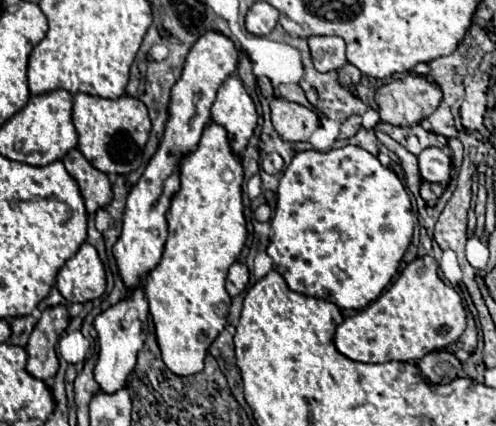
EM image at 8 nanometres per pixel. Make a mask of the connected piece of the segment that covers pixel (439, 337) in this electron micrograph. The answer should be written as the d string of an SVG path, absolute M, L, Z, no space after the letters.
M424 255L406 265L396 283L372 305L344 319L344 323L336 327L334 345L342 355L360 363L414 363L432 349L444 349L454 343L464 329L466 311L460 295L438 277L436 259Z

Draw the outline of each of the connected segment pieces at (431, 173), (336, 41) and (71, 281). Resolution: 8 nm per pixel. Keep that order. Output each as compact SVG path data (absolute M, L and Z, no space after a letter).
M428 147L418 155L418 167L422 179L430 183L448 183L452 175L452 163L450 157L444 153L444 149Z
M310 37L308 39L314 67L322 73L346 65L346 43L340 37Z
M84 243L80 251L70 261L66 261L56 277L56 287L70 303L86 303L98 299L104 293L104 265L90 243Z

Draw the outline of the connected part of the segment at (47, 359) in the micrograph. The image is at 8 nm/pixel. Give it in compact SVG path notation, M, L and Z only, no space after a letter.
M62 305L42 311L42 317L36 323L34 331L30 333L30 339L26 345L26 351L28 351L26 371L32 377L40 381L48 381L56 375L60 367L60 361L56 357L56 343L64 333L64 329L68 327L68 321L70 321L68 309Z

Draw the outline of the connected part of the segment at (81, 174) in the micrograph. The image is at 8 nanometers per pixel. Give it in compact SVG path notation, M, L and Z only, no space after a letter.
M72 149L64 159L62 159L66 171L76 179L80 193L86 203L88 215L94 215L98 209L108 207L112 201L112 185L108 181L106 173L100 173L94 169L84 155L78 149Z

